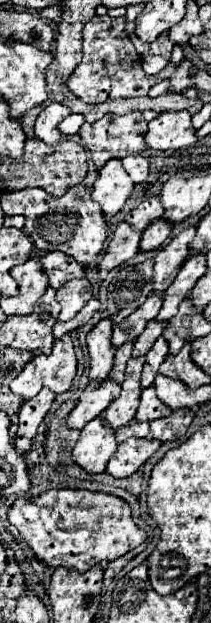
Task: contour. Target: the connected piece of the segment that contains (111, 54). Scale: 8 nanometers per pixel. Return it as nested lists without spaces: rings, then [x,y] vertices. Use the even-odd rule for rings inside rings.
[[[92,17],[84,25],[84,57],[68,79],[68,89],[84,103],[104,103],[116,97],[148,95],[156,79],[148,77],[140,67],[140,57],[126,33],[126,17]]]

